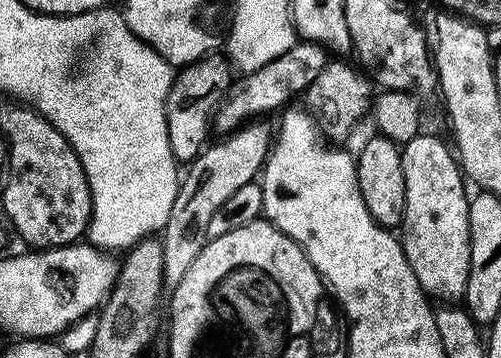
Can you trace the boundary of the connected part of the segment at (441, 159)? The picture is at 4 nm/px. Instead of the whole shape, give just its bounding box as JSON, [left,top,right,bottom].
[400,132,470,303]

